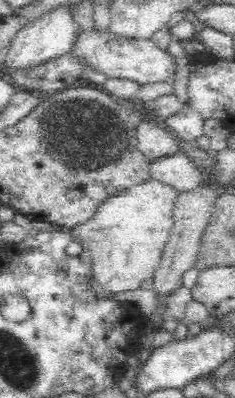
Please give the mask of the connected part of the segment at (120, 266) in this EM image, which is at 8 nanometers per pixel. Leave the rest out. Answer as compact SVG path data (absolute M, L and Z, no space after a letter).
M150 179L110 197L91 221L69 231L88 243L93 278L108 294L137 290L157 270L163 248L169 240L178 193L163 182Z

